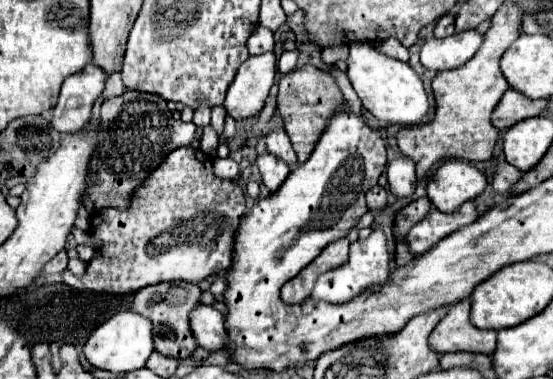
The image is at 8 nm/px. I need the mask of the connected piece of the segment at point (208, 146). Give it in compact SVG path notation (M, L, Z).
M211 124L205 126L205 128L203 128L203 136L201 136L201 150L203 150L207 156L215 158L215 156L217 156L217 144L219 144L217 132L211 128Z

